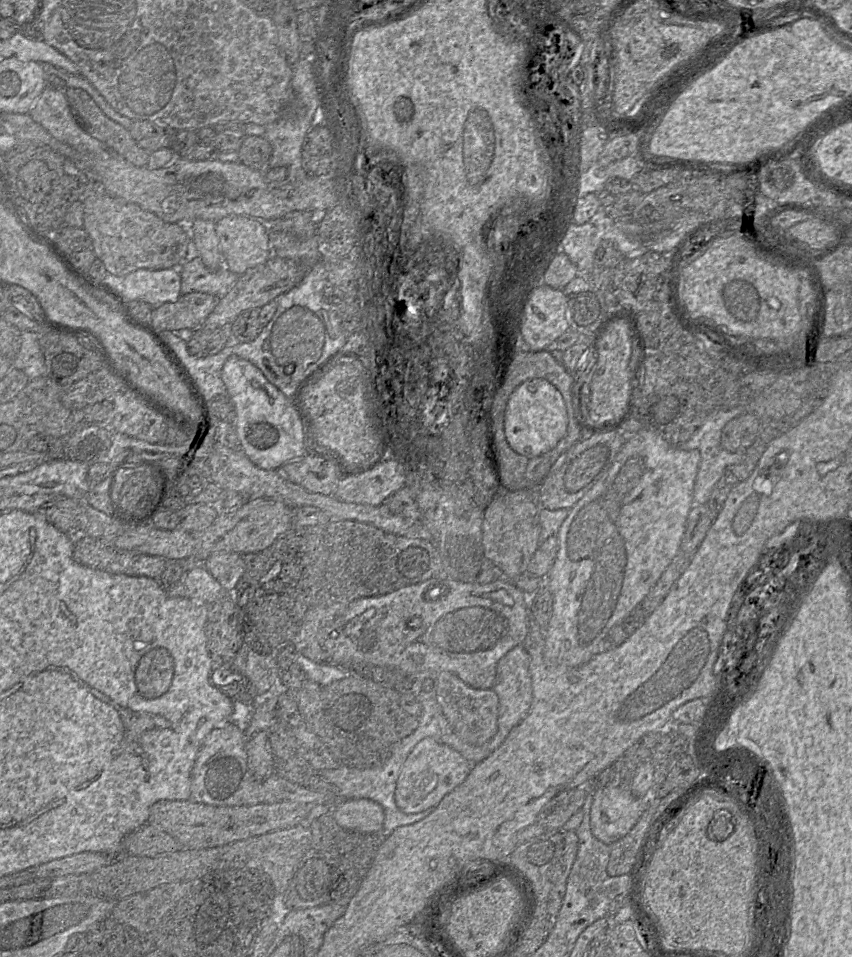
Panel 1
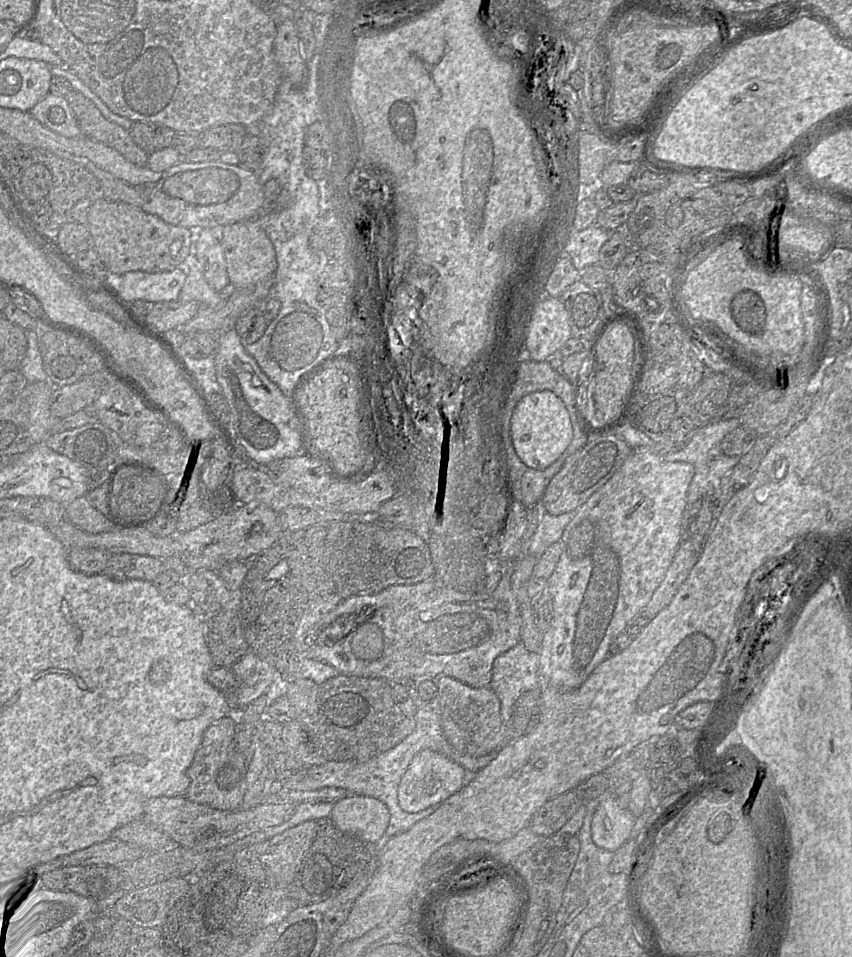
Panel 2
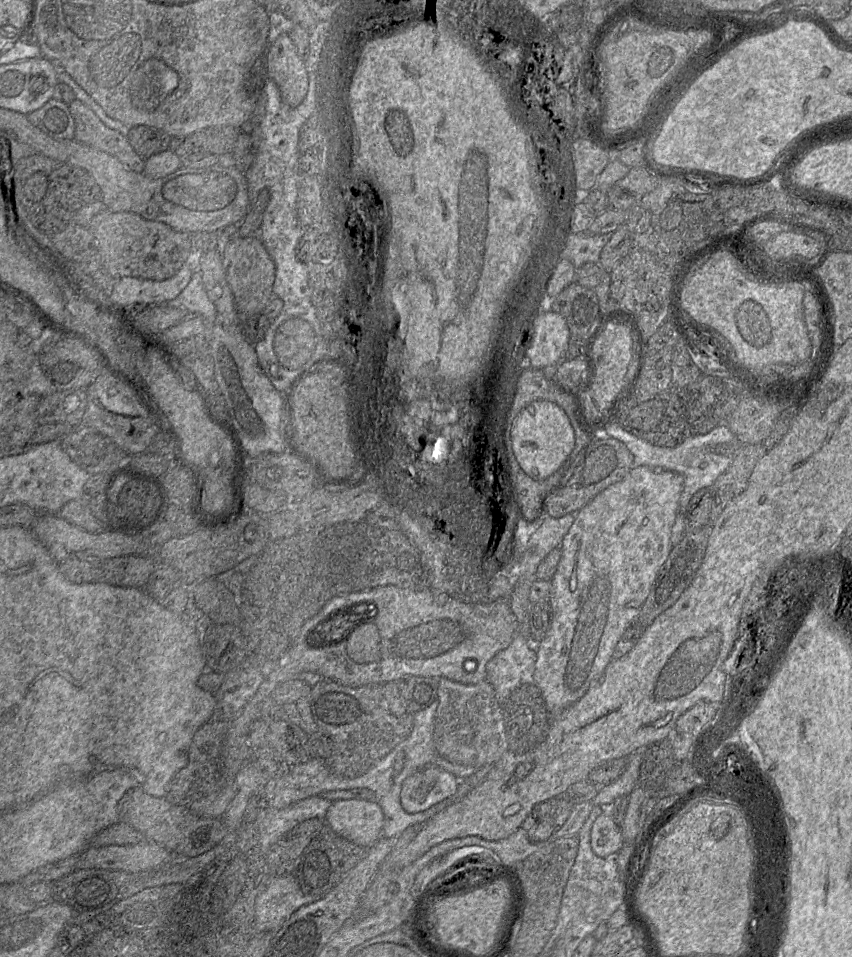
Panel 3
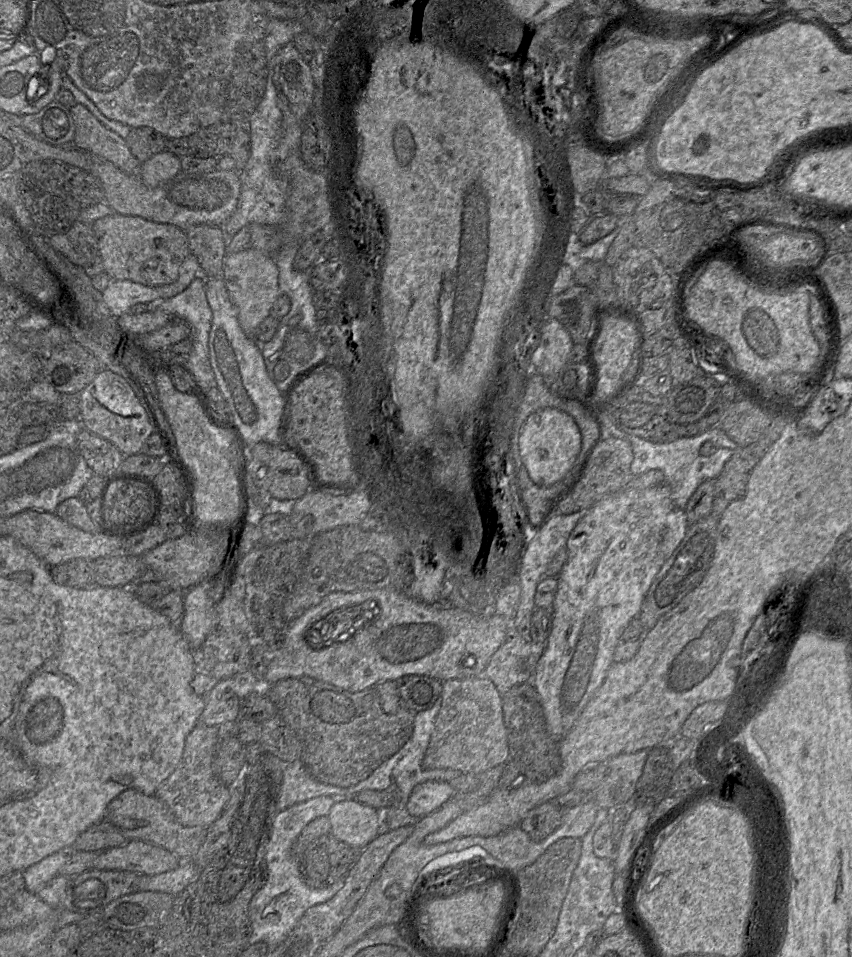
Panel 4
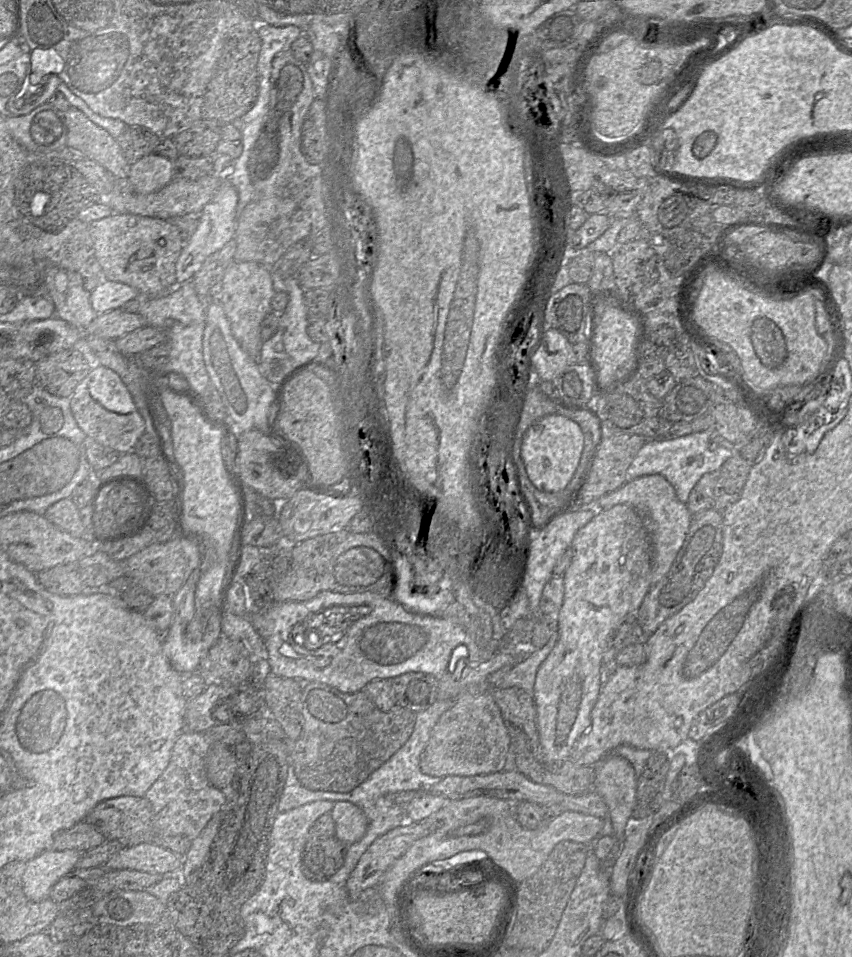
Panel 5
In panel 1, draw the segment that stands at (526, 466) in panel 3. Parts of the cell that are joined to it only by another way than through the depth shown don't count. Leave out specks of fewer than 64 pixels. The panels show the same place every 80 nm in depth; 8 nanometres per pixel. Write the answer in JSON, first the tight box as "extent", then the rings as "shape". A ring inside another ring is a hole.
{"extent":[504,379,568,459],"shape":[[[532,379],[517,387],[507,402],[504,432],[511,448],[529,459],[541,456],[566,436],[568,413],[559,390],[545,379]]]}

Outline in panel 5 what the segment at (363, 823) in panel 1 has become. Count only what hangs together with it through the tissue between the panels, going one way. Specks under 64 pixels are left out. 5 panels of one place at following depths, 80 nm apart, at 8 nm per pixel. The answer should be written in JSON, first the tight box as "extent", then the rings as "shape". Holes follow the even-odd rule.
{"extent":[330,801,368,844],"shape":[[[336,801],[330,812],[335,822],[335,837],[346,844],[359,841],[368,828],[364,812],[349,801]]]}

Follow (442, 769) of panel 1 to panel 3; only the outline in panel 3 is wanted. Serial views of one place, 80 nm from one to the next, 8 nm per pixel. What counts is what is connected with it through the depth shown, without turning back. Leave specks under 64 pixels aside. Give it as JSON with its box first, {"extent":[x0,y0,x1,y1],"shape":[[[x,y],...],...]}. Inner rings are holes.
{"extent":[400,765,459,813],"shape":[[[427,765],[408,776],[401,788],[400,802],[408,813],[417,813],[452,796],[459,779],[436,766]]]}

